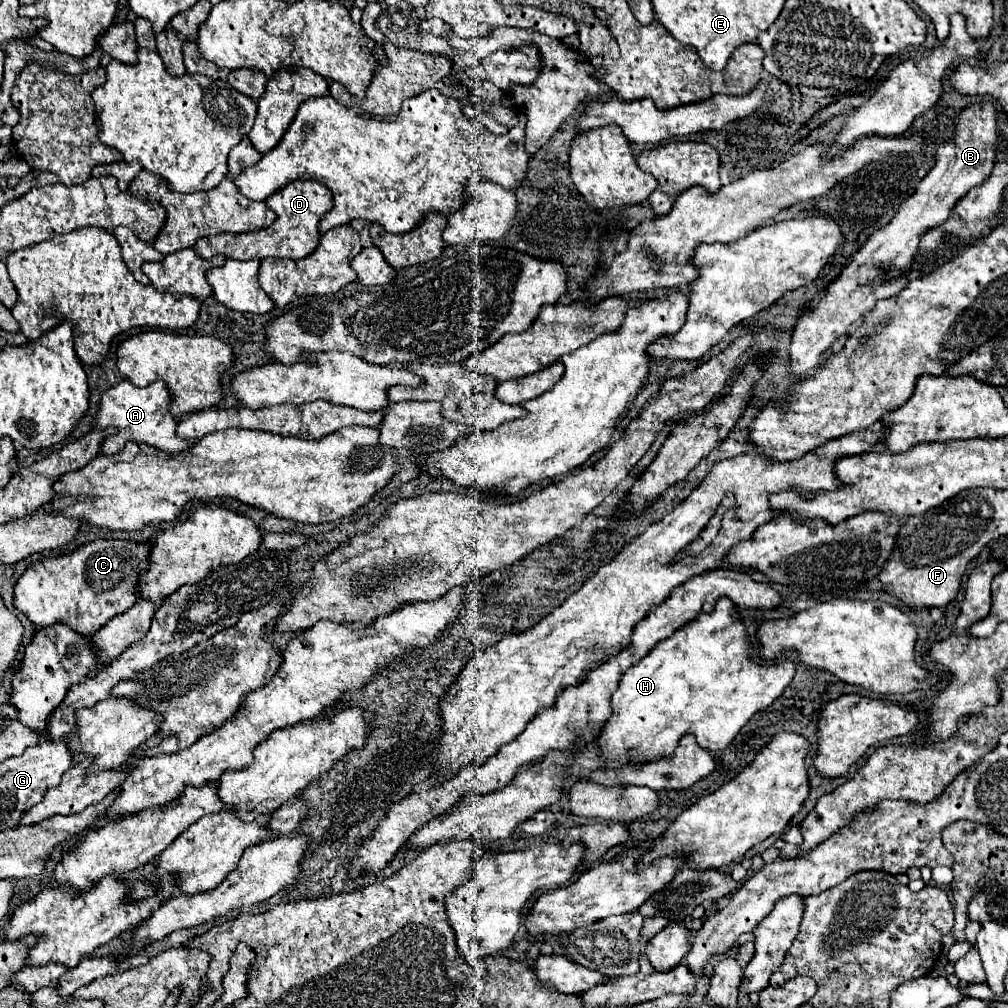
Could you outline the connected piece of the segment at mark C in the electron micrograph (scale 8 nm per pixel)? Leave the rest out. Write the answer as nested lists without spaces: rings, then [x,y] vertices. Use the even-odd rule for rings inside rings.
[[[96,539],[76,547],[68,555],[50,555],[32,563],[14,587],[14,605],[28,615],[36,627],[54,625],[58,621],[70,625],[74,631],[88,635],[108,623],[112,617],[128,611],[138,601],[138,581],[146,569],[146,561],[152,553],[150,543],[134,543],[130,539]]]

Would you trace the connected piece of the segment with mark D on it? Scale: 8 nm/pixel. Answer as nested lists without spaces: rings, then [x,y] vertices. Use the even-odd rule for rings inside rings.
[[[298,179],[294,183],[288,183],[280,191],[272,193],[266,199],[266,205],[274,209],[274,213],[278,215],[270,227],[264,227],[260,231],[250,231],[250,233],[220,233],[220,235],[198,239],[194,247],[198,255],[204,259],[210,259],[222,253],[230,259],[240,259],[240,261],[248,261],[254,257],[258,259],[266,259],[266,257],[302,259],[310,255],[318,245],[318,239],[320,239],[318,221],[328,211],[328,207],[332,207],[332,193],[328,187],[324,187],[322,183],[314,179]]]

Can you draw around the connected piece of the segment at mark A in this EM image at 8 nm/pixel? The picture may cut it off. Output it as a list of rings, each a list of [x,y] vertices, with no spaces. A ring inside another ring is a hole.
[[[122,381],[102,393],[100,407],[94,417],[94,429],[116,429],[116,433],[106,437],[106,453],[120,451],[128,441],[148,443],[166,453],[180,453],[192,443],[176,437],[176,419],[168,411],[170,393],[162,381],[154,381],[148,387],[134,387],[130,381]]]

